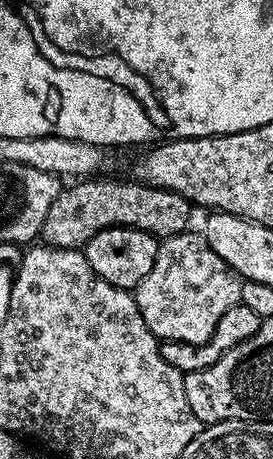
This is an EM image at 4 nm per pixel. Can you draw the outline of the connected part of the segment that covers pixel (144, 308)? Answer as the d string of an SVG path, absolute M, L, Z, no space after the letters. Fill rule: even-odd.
M186 229L158 242L155 265L135 288L135 298L147 329L158 340L199 345L215 333L219 317L241 302L241 284L237 272L211 249L204 234Z

